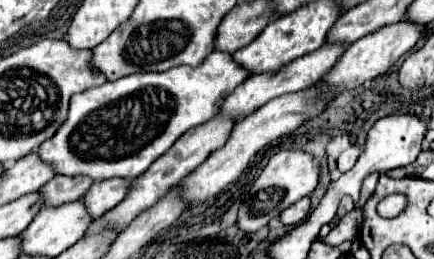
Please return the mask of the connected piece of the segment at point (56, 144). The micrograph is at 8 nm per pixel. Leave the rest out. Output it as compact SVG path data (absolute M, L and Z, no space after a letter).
M213 51L199 67L179 65L163 73L135 73L135 77L85 89L71 97L67 121L39 147L37 155L59 175L89 175L93 181L139 177L185 131L213 119L223 97L245 79L247 73L235 65L233 55Z

